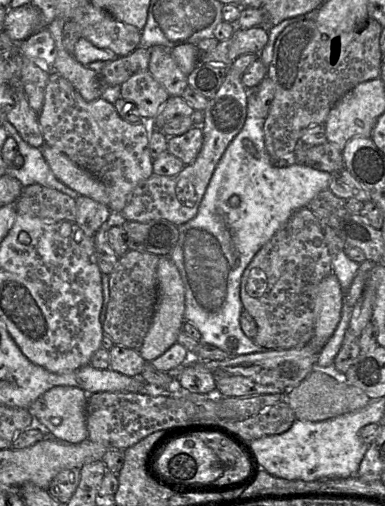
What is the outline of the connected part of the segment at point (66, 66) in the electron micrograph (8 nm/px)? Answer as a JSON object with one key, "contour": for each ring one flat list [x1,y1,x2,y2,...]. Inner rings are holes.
{"contour":[[56,16,47,26,56,48,55,70,66,78,86,101,93,101,101,97,102,83,98,72,88,65,78,62,74,55,69,54,63,46,64,21]]}

